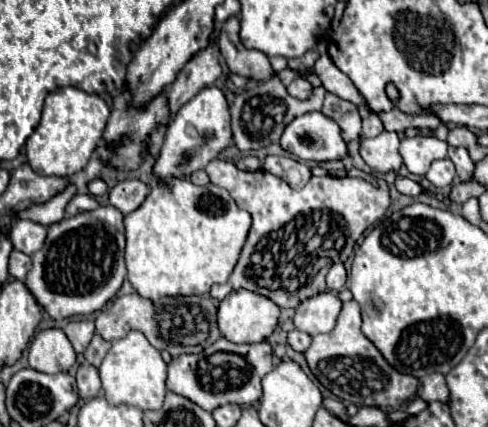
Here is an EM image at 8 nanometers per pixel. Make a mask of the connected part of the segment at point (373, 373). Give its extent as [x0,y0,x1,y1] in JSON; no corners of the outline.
[305,300,419,410]

